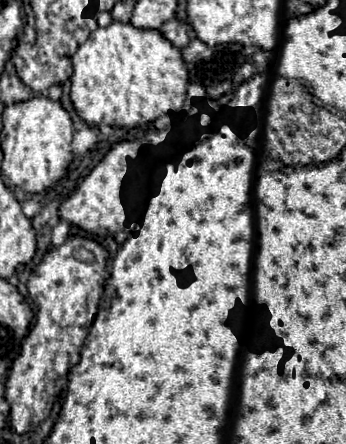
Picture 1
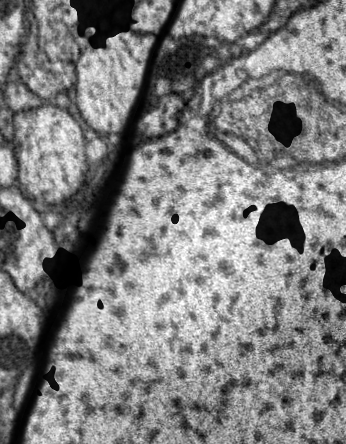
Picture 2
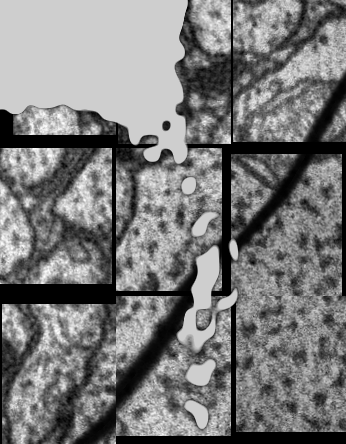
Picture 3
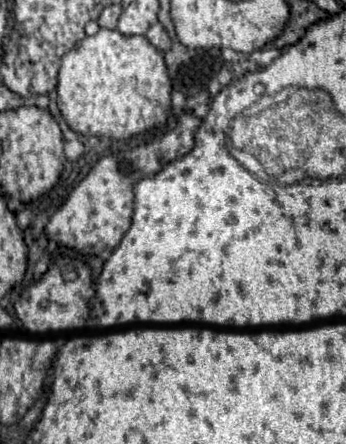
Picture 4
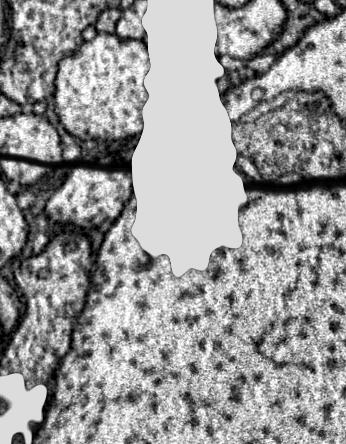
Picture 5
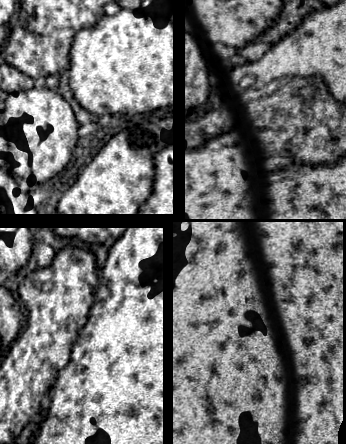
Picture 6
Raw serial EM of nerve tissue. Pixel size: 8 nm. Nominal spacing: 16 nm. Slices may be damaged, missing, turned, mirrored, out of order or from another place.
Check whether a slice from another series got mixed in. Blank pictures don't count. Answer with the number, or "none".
none

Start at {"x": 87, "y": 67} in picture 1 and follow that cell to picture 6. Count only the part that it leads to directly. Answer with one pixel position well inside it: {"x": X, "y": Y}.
{"x": 131, "y": 64}

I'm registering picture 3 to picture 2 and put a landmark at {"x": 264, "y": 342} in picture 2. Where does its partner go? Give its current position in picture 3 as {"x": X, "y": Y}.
{"x": 266, "y": 324}

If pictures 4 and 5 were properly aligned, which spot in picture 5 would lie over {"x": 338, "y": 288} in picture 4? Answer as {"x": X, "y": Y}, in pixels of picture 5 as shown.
{"x": 339, "y": 255}

